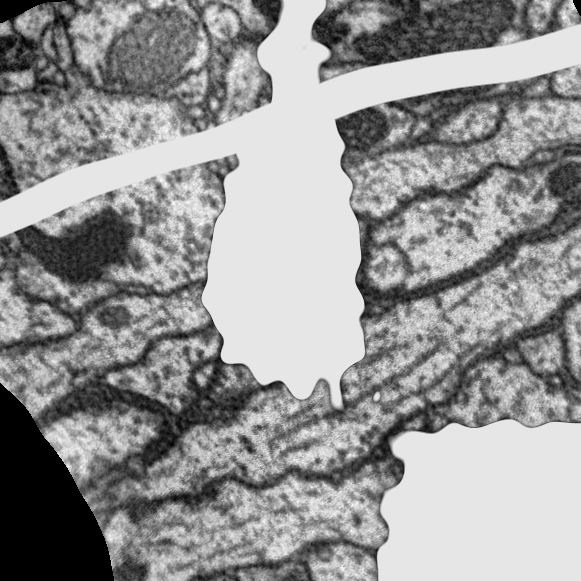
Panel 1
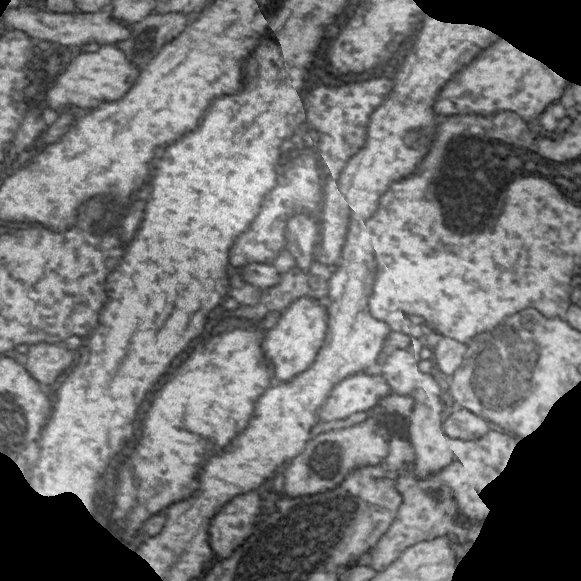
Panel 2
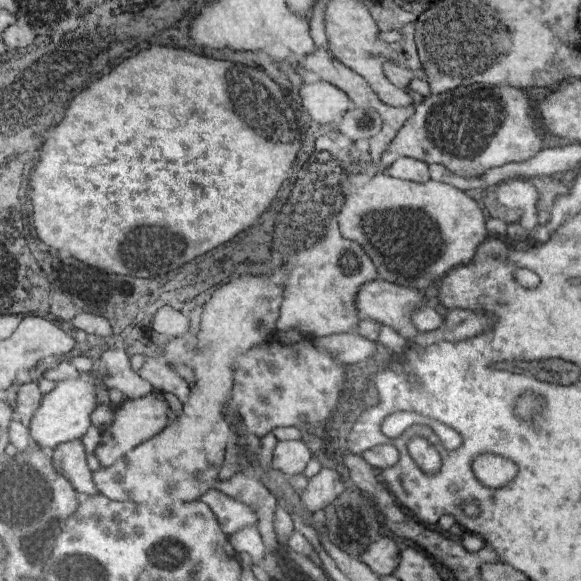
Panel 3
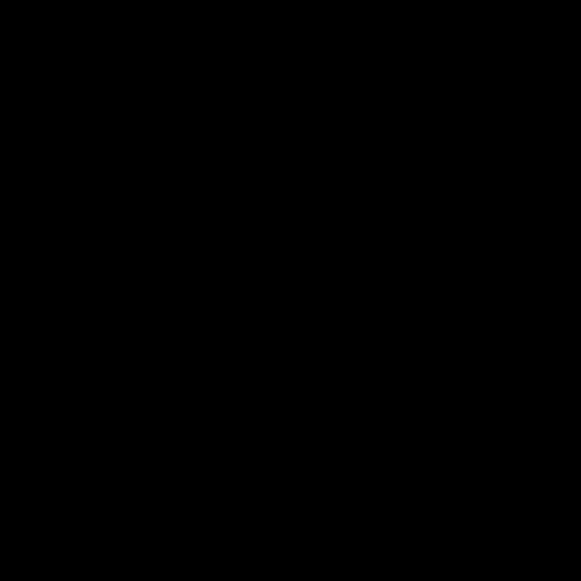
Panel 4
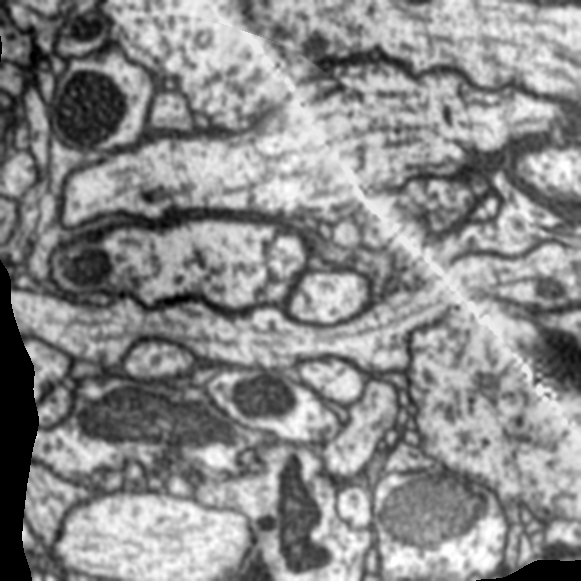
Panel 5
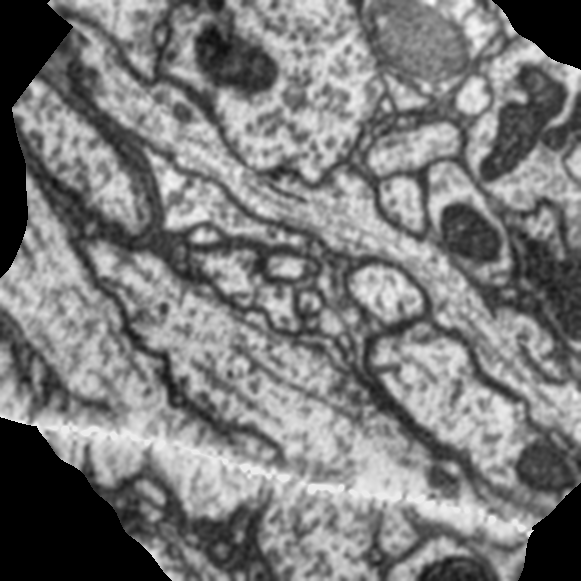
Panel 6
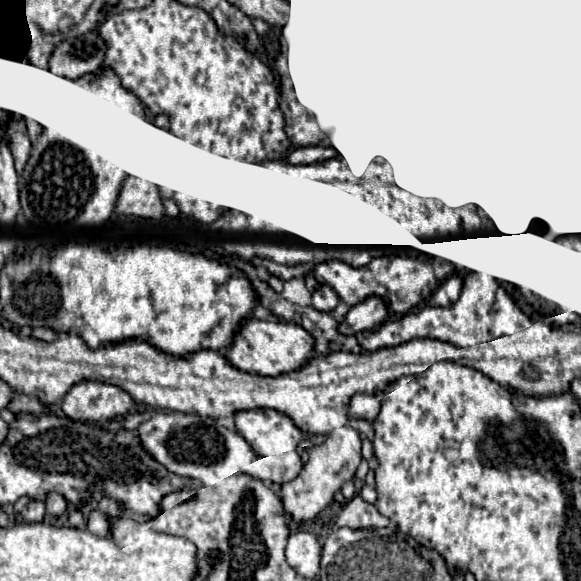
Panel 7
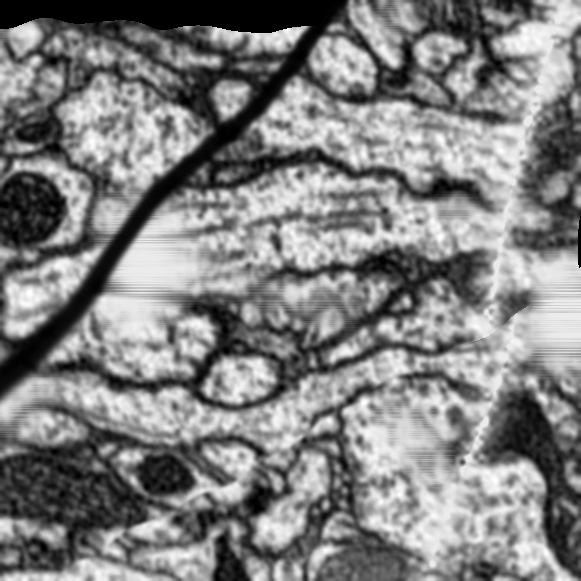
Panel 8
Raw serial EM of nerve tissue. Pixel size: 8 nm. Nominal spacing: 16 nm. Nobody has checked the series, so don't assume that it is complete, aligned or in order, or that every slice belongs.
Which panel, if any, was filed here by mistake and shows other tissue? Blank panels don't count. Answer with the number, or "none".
3

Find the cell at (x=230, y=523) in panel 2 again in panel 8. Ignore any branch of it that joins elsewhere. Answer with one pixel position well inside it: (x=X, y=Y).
(x=44, y=428)

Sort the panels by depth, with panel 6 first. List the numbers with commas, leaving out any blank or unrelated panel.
6, 7, 5, 1, 8, 2

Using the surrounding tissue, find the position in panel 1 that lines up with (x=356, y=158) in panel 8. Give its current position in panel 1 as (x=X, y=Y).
(x=296, y=488)

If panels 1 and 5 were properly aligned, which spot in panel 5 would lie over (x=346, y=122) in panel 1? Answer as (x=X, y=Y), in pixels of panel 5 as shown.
(x=272, y=409)

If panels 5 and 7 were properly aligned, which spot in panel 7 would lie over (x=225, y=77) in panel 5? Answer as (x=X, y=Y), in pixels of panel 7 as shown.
(x=216, y=122)

